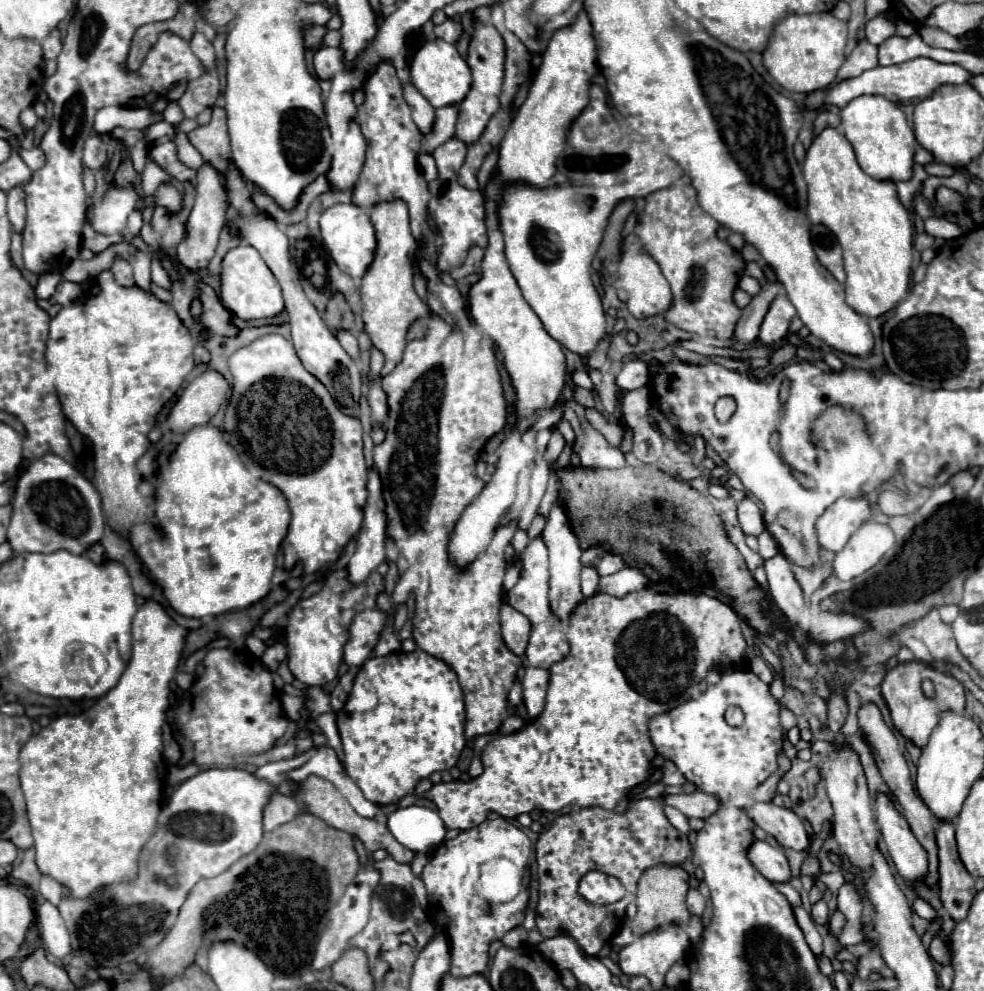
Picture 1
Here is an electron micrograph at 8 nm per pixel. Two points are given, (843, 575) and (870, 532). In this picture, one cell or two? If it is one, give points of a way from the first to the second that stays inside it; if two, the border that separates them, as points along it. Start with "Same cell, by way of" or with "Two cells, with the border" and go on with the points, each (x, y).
Same cell, by way of (860, 554)

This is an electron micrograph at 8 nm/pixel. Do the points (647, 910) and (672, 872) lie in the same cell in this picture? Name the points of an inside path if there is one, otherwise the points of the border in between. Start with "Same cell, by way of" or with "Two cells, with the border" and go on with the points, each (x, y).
Same cell, by way of (667, 895)

